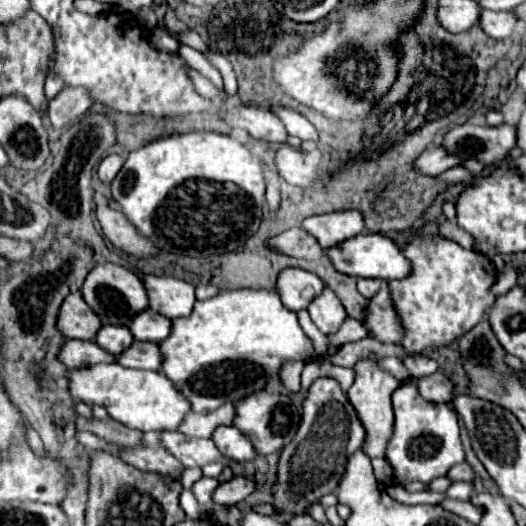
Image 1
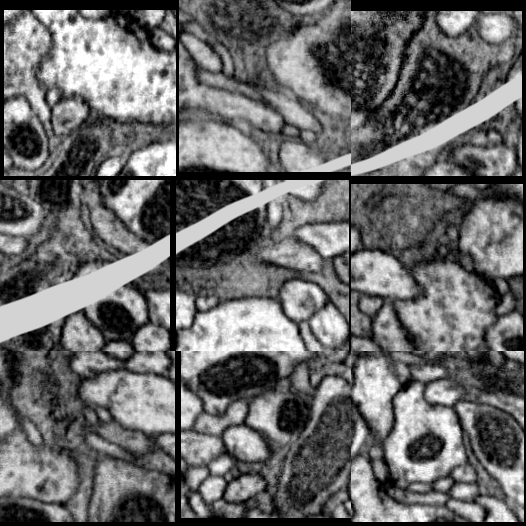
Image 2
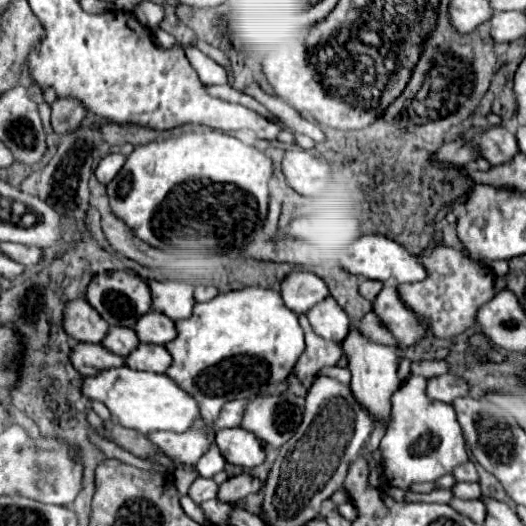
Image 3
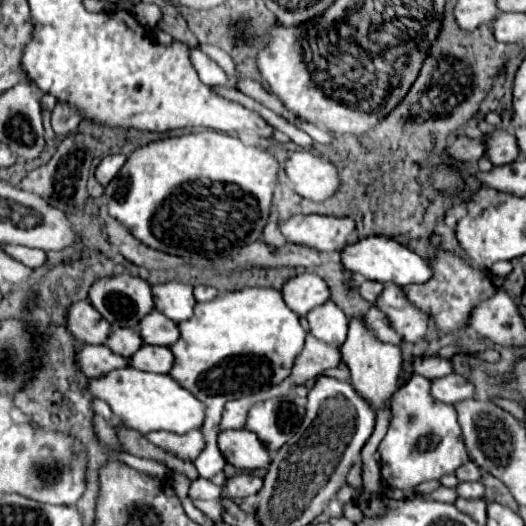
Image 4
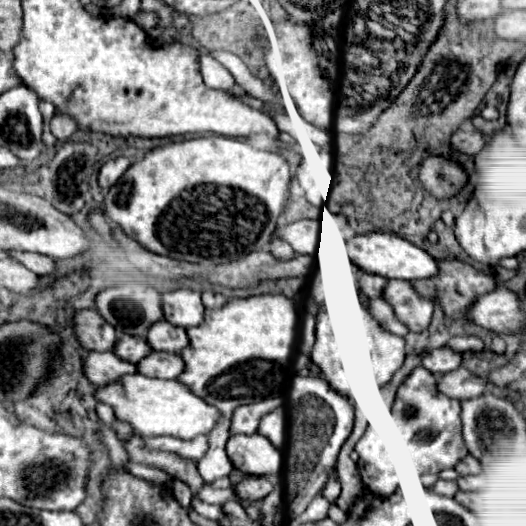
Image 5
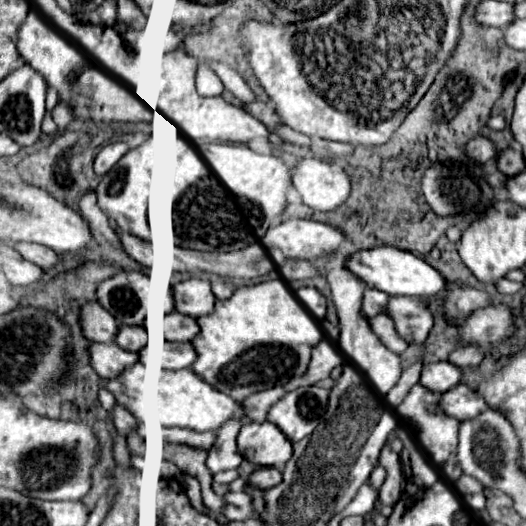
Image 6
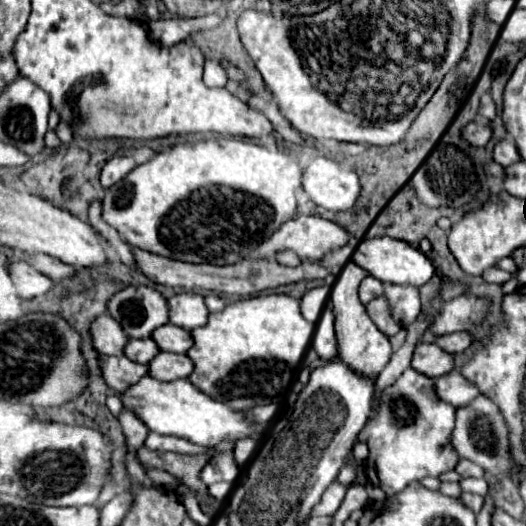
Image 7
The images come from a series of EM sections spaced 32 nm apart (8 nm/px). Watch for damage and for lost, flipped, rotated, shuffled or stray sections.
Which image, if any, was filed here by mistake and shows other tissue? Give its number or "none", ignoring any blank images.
none

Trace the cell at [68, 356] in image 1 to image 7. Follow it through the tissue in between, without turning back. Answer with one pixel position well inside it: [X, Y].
[120, 372]

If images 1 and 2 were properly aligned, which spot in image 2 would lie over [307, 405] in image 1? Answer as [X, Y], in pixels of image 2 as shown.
[315, 403]

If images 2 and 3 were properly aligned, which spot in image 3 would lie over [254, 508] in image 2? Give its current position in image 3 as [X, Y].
[246, 510]

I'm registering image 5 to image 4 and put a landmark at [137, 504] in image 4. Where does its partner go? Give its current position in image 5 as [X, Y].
[137, 509]

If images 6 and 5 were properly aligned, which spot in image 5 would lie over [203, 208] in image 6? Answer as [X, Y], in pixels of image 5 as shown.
[191, 220]

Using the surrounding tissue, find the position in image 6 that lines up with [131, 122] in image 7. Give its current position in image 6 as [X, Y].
[129, 106]

